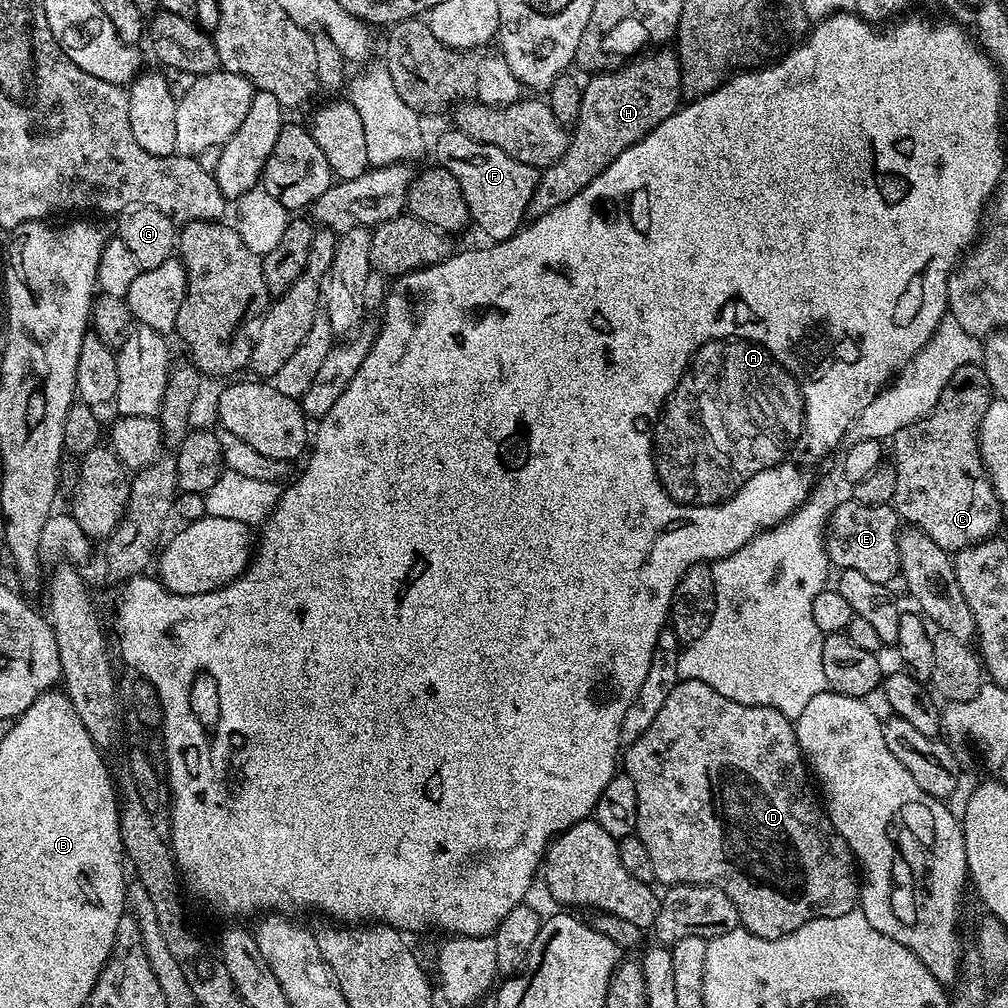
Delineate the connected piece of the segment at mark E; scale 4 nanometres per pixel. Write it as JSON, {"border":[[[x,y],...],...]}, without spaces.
{"border":[[[851,498],[845,499],[832,511],[824,529],[824,550],[828,554],[829,561],[837,564],[840,570],[858,570],[870,582],[891,585],[892,579],[897,579],[900,572],[900,555],[898,554],[898,517],[895,507],[880,504],[877,508],[868,508],[865,504]]]}

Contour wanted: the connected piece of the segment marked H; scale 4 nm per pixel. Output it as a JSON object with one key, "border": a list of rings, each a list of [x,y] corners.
{"border":[[[672,50],[651,52],[641,54],[610,72],[597,72],[589,79],[592,80],[589,84],[583,85],[581,112],[574,123],[577,132],[571,133],[566,154],[562,154],[562,158],[558,158],[558,162],[554,162],[540,172],[540,181],[530,198],[529,217],[541,216],[570,202],[570,198],[574,198],[574,194],[578,194],[590,181],[598,178],[598,174],[602,174],[606,170],[606,166],[610,166],[610,162],[614,162],[614,158],[618,158],[618,154],[622,154],[627,148],[634,146],[642,137],[650,134],[650,130],[654,130],[659,124],[666,122],[666,118],[670,118],[676,113],[676,109],[681,107],[680,59]]]}

